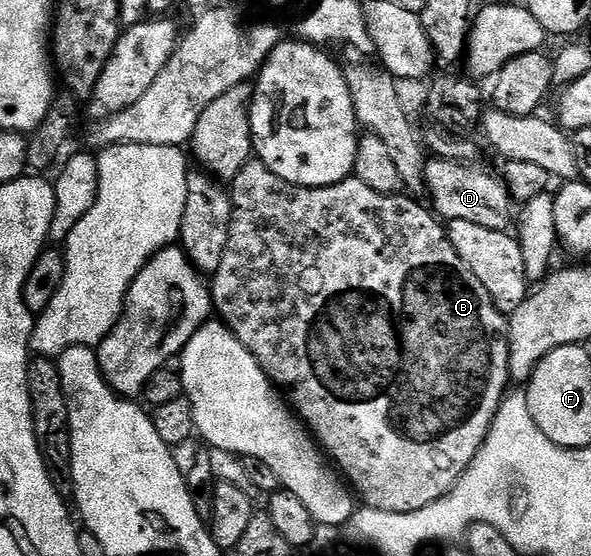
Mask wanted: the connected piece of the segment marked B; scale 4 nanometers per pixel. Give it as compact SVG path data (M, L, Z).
M252 161L246 163L239 170L235 179L230 180L229 190L231 192L231 200L233 201L229 245L219 270L214 272L213 279L215 279L215 283L212 282L210 284L213 307L217 315L219 311L218 318L226 323L227 328L239 338L241 345L245 345L245 349L249 349L249 353L253 353L253 357L261 365L263 372L271 378L276 388L284 389L283 387L287 387L288 393L291 394L292 400L290 399L290 402L293 404L296 416L302 420L307 430L311 432L315 442L325 452L328 460L341 472L342 478L349 484L352 492L366 506L378 511L384 511L385 513L413 513L417 509L425 509L425 505L433 505L433 501L445 497L454 489L455 484L466 473L471 462L477 457L477 453L483 448L483 442L487 439L487 434L491 432L491 426L495 421L495 414L501 404L503 404L503 397L508 394L509 384L511 383L511 374L509 373L510 338L508 316L502 315L495 308L495 302L491 300L491 294L485 289L485 285L481 285L481 281L477 281L477 277L473 277L469 265L465 265L465 261L461 261L457 249L453 249L453 245L449 241L446 226L426 206L423 208L421 204L414 203L411 199L406 199L406 197L411 198L406 194L382 195L377 193L377 189L365 185L365 181L358 177L343 179L339 183L334 183L331 187L298 187L292 183L285 182L281 177L277 177L277 173L270 171L264 163Z

